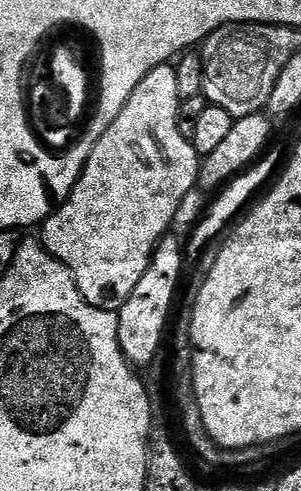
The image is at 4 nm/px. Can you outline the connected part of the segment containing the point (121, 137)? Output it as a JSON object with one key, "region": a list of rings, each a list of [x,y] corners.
{"region":[[[163,65],[148,72],[120,109],[120,117],[96,141],[72,193],[41,224],[42,246],[72,273],[87,301],[105,311],[117,313],[132,297],[132,289],[140,285],[158,243],[173,228],[170,226],[182,207],[182,198],[199,182],[200,156],[194,144],[180,133],[179,108],[174,69]]]}

